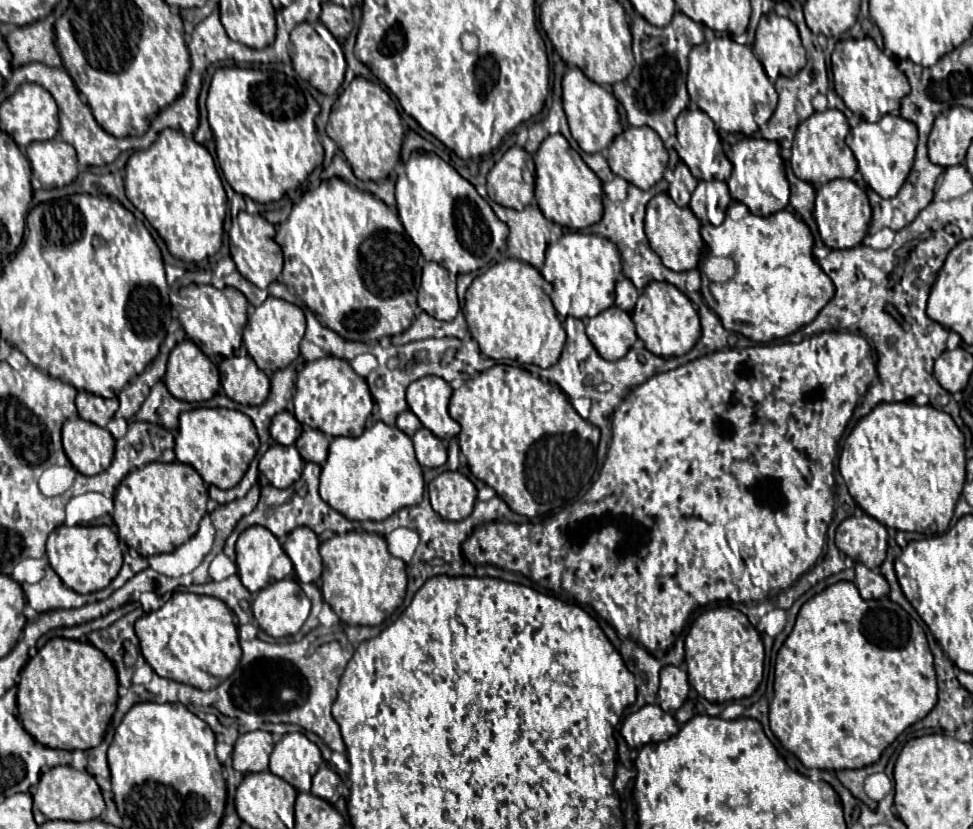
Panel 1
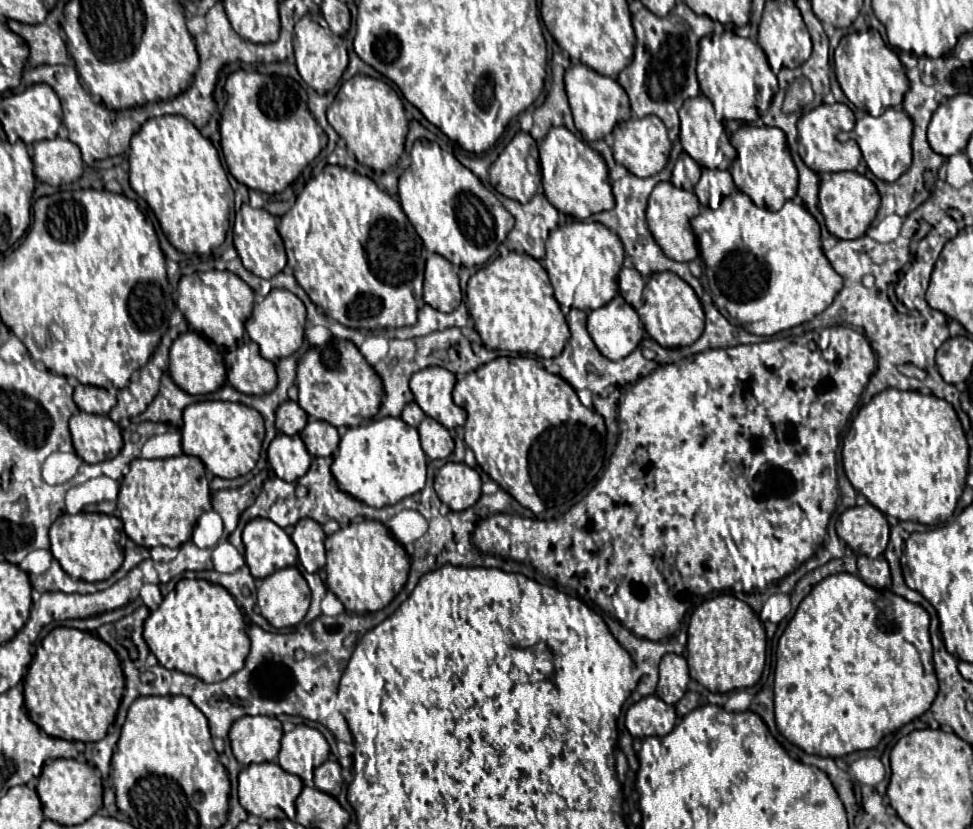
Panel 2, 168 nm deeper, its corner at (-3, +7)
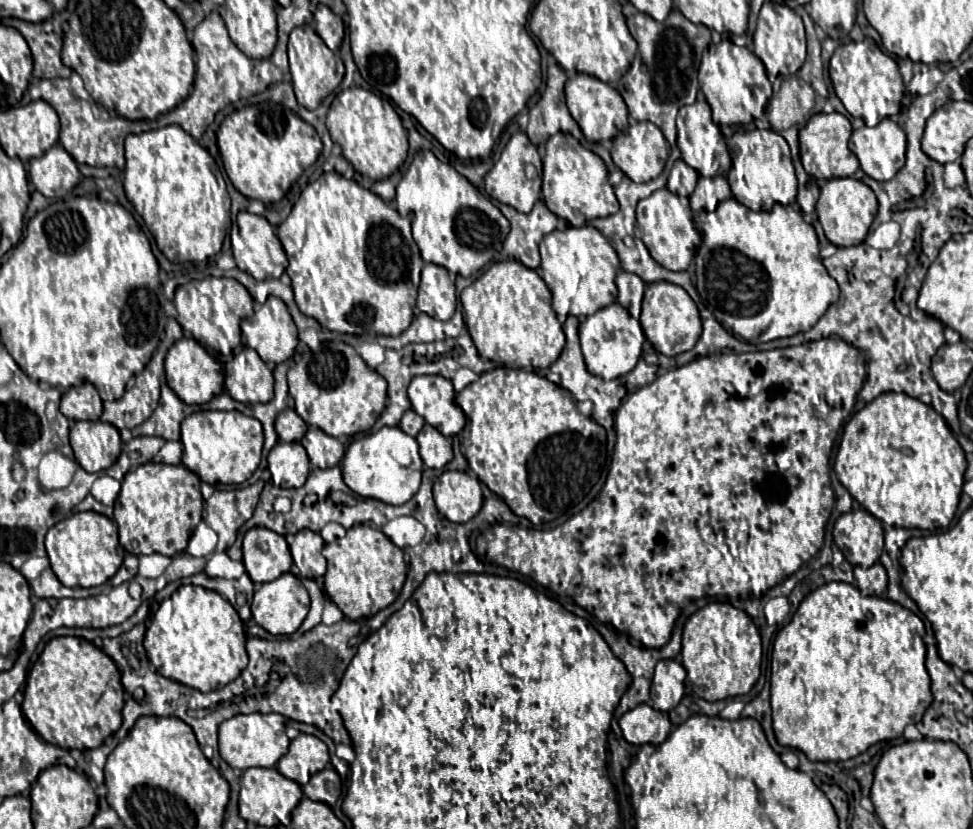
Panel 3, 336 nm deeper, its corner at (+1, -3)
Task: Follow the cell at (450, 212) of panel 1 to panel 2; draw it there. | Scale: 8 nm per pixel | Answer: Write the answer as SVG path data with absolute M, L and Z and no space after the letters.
M429 140L413 144L411 164L399 178L399 202L425 248L441 254L453 266L473 268L485 264L515 226L515 218L475 174Z

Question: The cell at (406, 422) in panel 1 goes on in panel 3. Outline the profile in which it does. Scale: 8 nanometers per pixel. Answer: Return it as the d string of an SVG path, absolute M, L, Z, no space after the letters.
M407 410L407 412L403 414L403 418L401 418L399 428L401 428L403 432L407 432L409 436L417 436L417 432L423 428L423 424L425 424L425 420L423 420L419 414L415 414L413 410Z

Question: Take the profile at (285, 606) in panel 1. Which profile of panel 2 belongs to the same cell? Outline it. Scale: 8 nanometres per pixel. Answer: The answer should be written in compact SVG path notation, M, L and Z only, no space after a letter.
M283 568L261 580L257 590L259 614L275 628L299 624L309 610L311 590L299 568Z

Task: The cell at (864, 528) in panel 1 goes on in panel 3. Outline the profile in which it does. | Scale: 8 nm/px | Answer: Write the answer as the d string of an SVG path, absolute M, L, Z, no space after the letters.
M853 510L837 518L833 540L853 566L873 566L883 550L883 526L867 510Z

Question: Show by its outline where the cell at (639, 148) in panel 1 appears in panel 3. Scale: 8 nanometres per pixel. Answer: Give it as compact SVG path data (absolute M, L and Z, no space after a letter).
M633 122L613 138L611 158L633 182L649 182L663 172L667 140L651 122Z

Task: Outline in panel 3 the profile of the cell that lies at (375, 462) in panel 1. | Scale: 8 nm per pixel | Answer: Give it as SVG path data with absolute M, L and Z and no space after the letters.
M399 426L381 428L375 434L367 434L359 440L353 440L343 456L341 472L345 484L363 498L381 500L391 506L401 506L409 502L421 484L423 460L419 456L417 440L405 434Z

